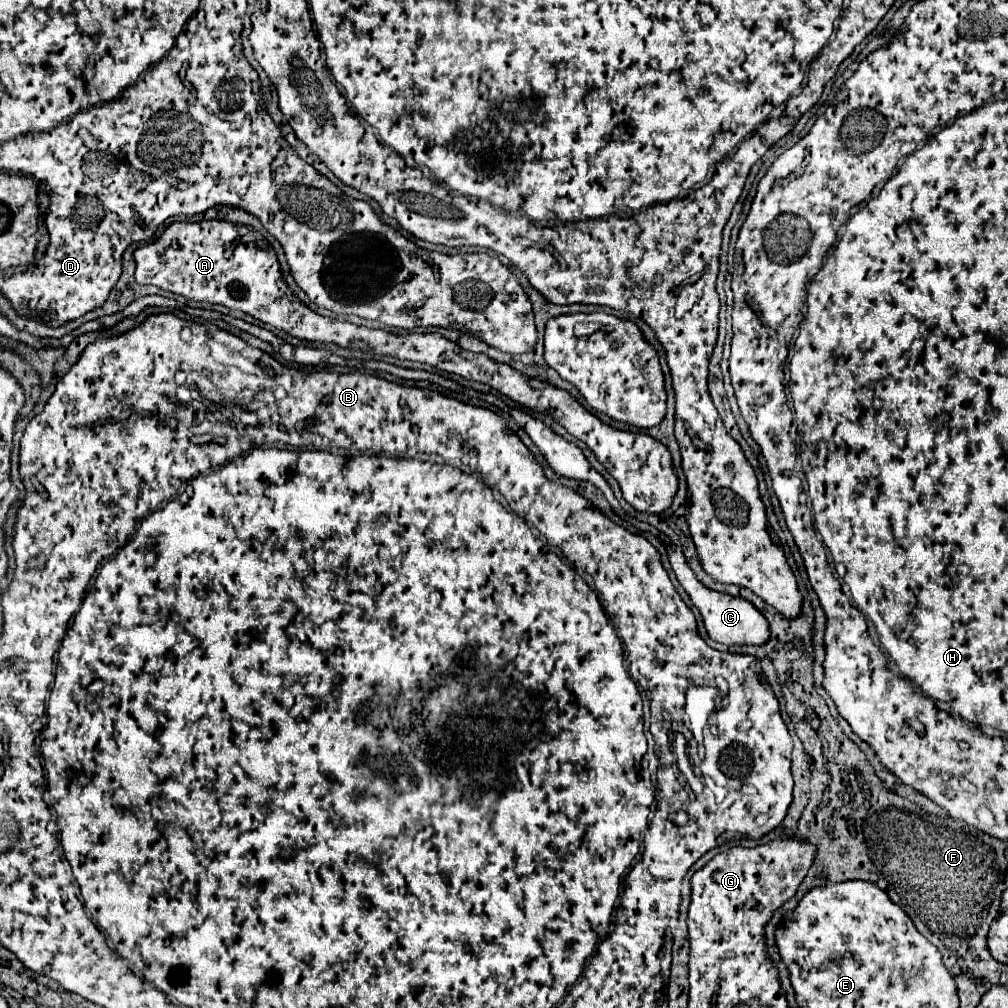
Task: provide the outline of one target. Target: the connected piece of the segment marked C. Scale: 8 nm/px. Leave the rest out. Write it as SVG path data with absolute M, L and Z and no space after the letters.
M676 545L676 549L668 549L668 555L670 555L670 565L676 573L676 579L680 581L680 585L686 589L686 593L690 595L692 603L696 605L696 609L700 611L702 619L704 619L704 625L706 625L706 631L710 635L712 641L716 643L724 643L724 645L742 645L742 643L752 643L752 645L762 645L768 641L770 637L770 631L768 631L768 621L764 619L764 615L746 599L742 599L740 595L738 597L732 597L728 593L718 593L718 591L712 591L708 589L706 585L702 585L696 575L692 573L692 569L688 567L686 563L686 557L682 553L682 549Z

